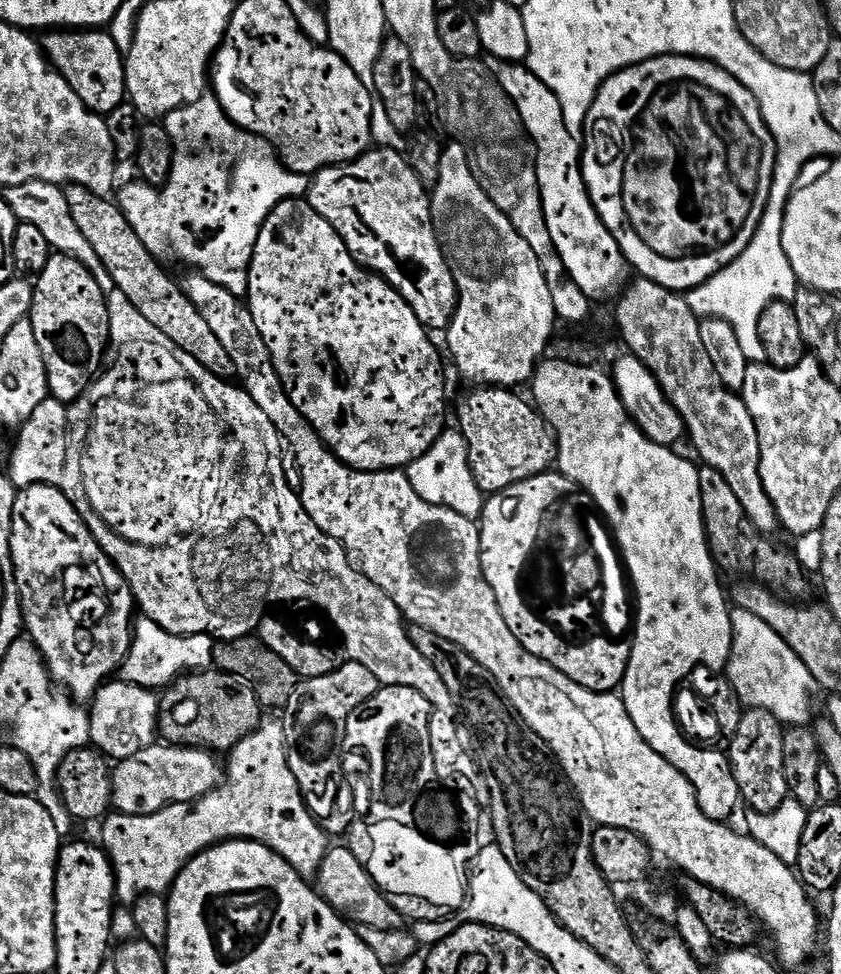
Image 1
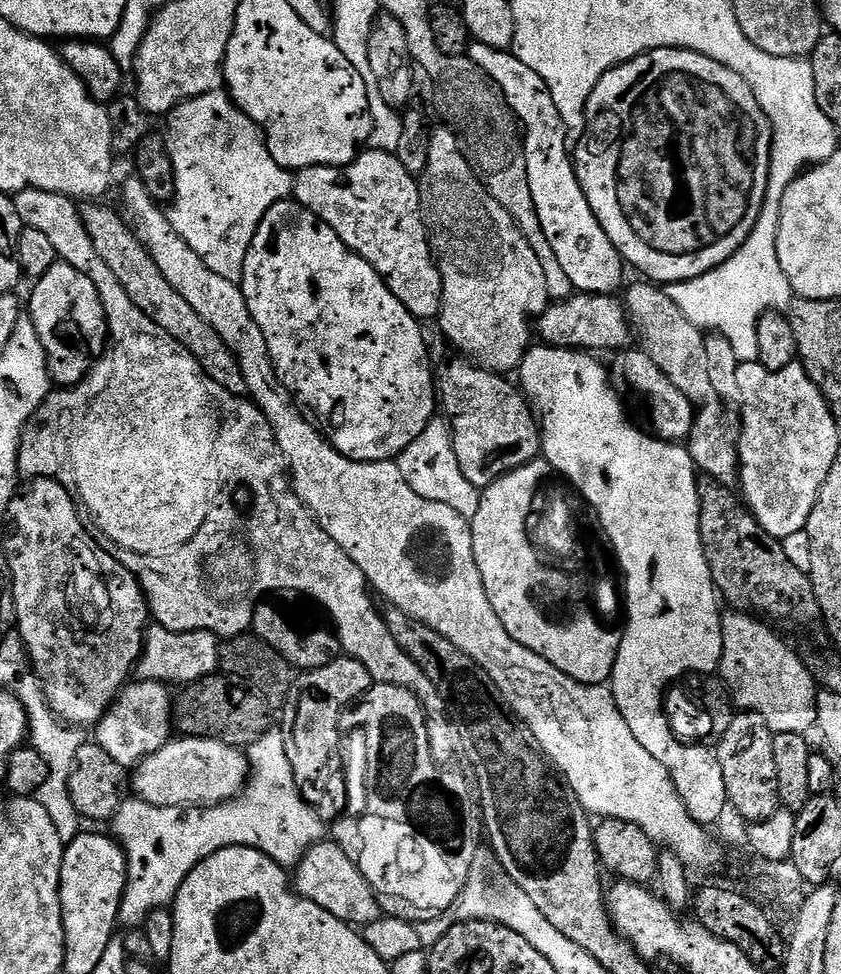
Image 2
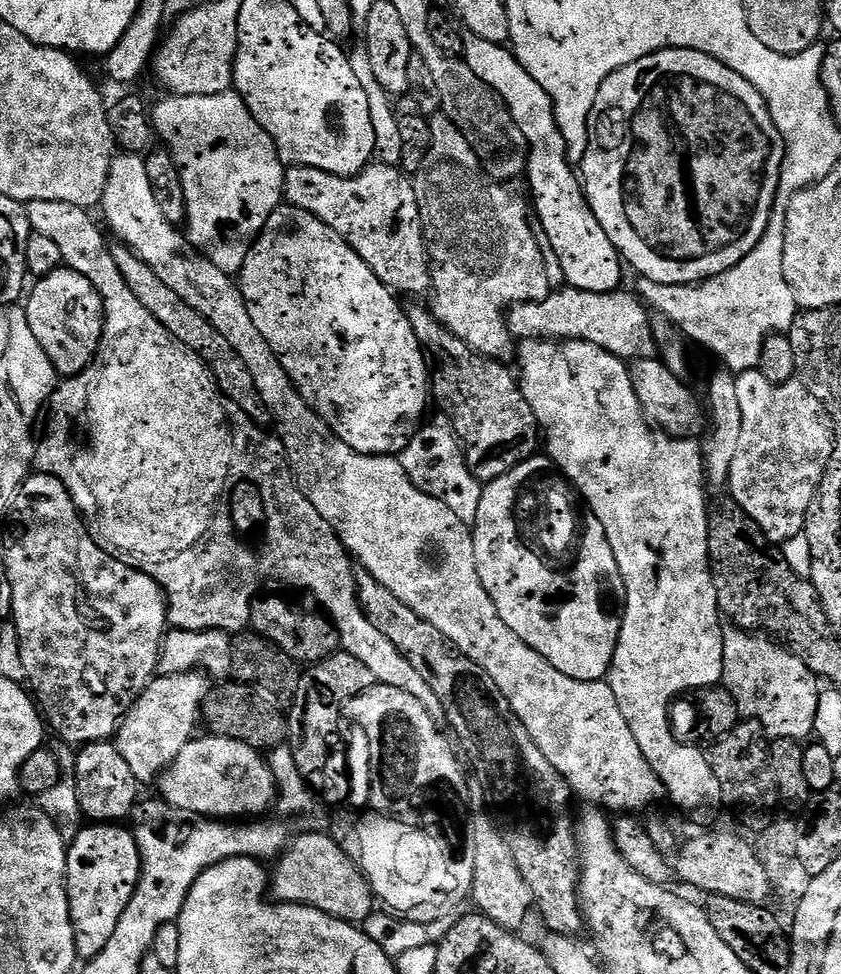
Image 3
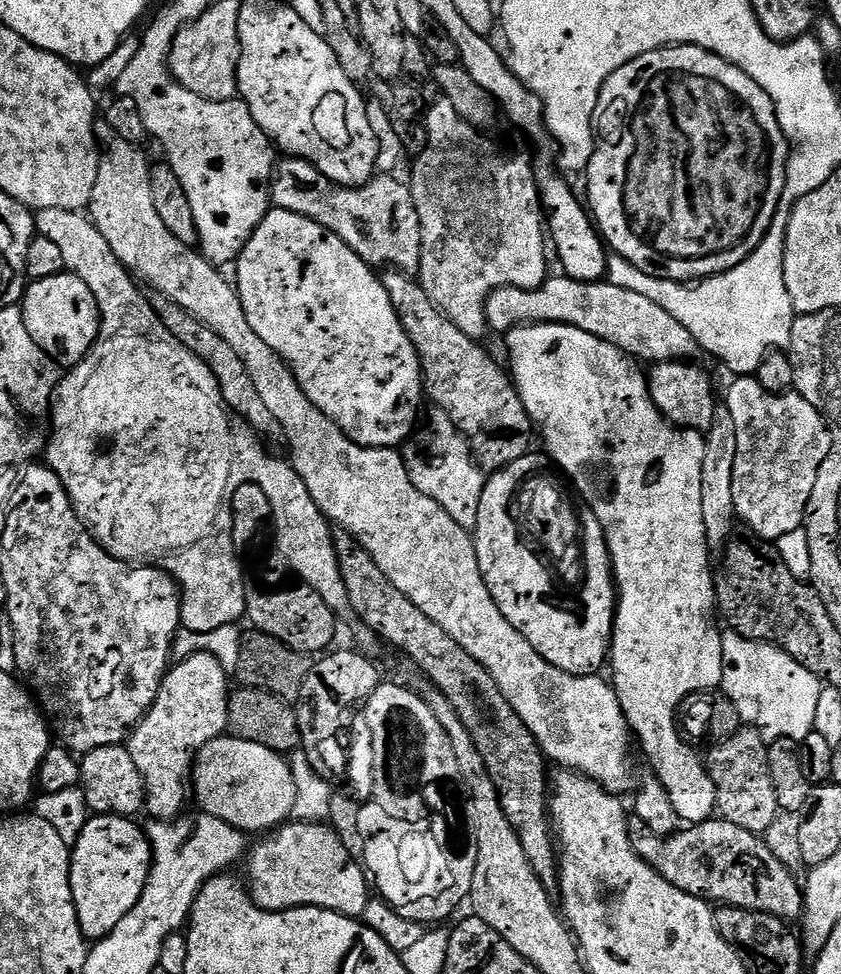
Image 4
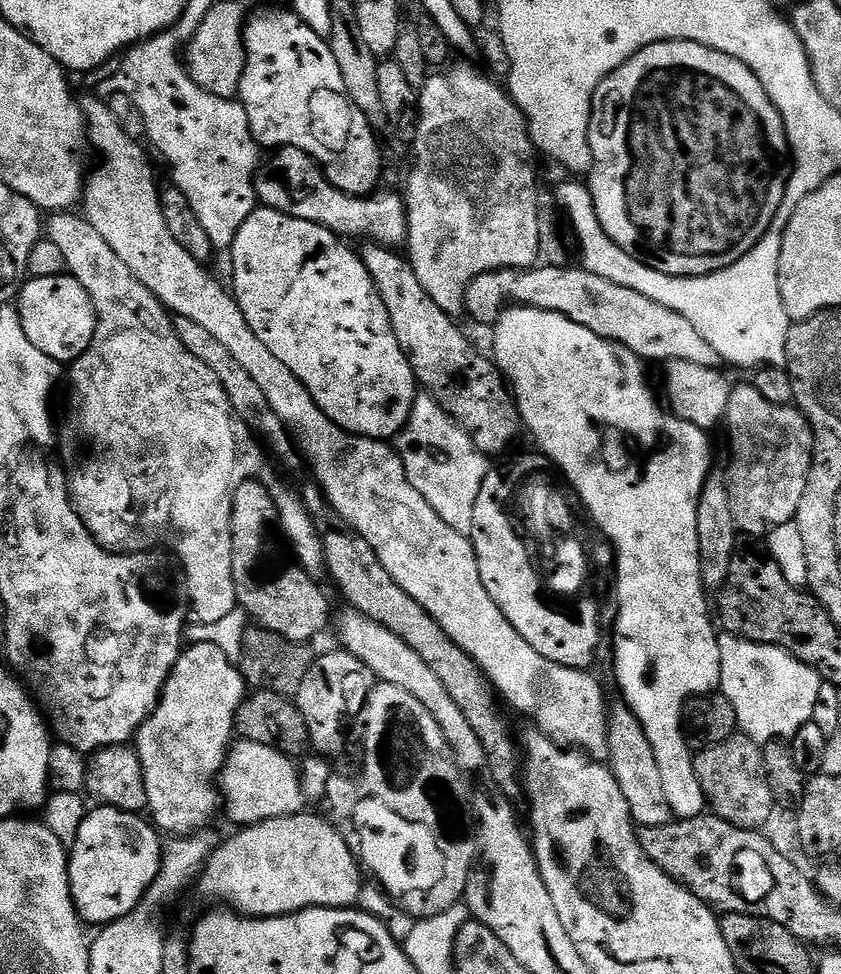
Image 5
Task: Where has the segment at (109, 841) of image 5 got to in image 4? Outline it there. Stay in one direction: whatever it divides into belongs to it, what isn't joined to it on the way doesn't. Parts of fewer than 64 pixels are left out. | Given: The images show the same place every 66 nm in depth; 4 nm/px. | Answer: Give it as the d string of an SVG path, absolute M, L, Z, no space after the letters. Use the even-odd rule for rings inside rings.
M93 815L82 834L78 834L78 842L71 845L70 886L80 929L89 942L110 934L110 930L134 910L148 881L152 869L152 844L147 831L136 823L127 816Z

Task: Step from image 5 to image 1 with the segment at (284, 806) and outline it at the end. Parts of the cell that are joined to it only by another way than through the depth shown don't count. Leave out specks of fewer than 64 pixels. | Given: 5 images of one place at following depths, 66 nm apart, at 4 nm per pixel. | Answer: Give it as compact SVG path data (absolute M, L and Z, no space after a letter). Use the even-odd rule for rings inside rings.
M157 742L112 768L112 808L122 816L154 814L171 804L201 800L222 780L222 764L203 748L178 748Z

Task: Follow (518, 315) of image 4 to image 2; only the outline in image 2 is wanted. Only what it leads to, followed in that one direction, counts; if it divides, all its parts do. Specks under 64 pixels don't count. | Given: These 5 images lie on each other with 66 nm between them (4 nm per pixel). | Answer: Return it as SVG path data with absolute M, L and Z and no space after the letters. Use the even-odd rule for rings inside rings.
M573 294L567 300L549 303L548 308L535 321L534 328L540 331L545 345L553 348L575 348L589 354L616 352L633 343L634 333L630 317L621 301L615 295L594 296Z

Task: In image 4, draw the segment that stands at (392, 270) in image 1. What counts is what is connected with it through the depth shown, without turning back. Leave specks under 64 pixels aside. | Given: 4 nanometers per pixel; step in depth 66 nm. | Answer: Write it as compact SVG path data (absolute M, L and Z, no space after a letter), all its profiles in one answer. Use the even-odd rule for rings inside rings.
M284 158L277 163L270 185L270 200L277 208L285 208L294 214L302 214L306 218L316 220L326 230L338 234L350 250L354 250L364 261L373 266L385 264L388 270L419 273L420 259L422 258L422 234L418 222L418 210L414 206L412 189L392 174L380 174L361 186L361 188L347 188L335 184L315 168L310 161L299 158Z

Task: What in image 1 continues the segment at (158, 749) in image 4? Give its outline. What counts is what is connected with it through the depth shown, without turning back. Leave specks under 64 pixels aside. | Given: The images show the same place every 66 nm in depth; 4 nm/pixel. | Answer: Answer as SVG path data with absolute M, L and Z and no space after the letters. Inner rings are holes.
M119 678L113 679L96 691L96 699L90 704L90 715L91 743L113 761L130 758L157 743L160 702L153 689L134 686Z

